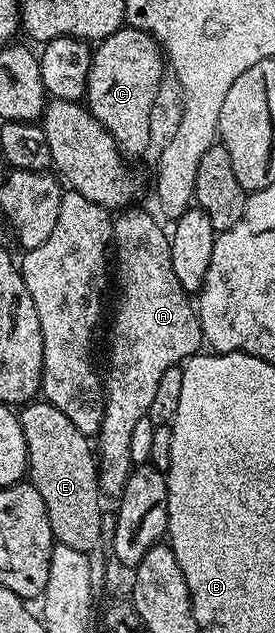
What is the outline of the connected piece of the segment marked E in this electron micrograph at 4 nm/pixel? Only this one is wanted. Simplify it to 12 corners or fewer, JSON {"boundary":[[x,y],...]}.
{"boundary":[[44,400],[20,407],[27,478],[54,539],[93,552],[103,495],[90,439]]}

